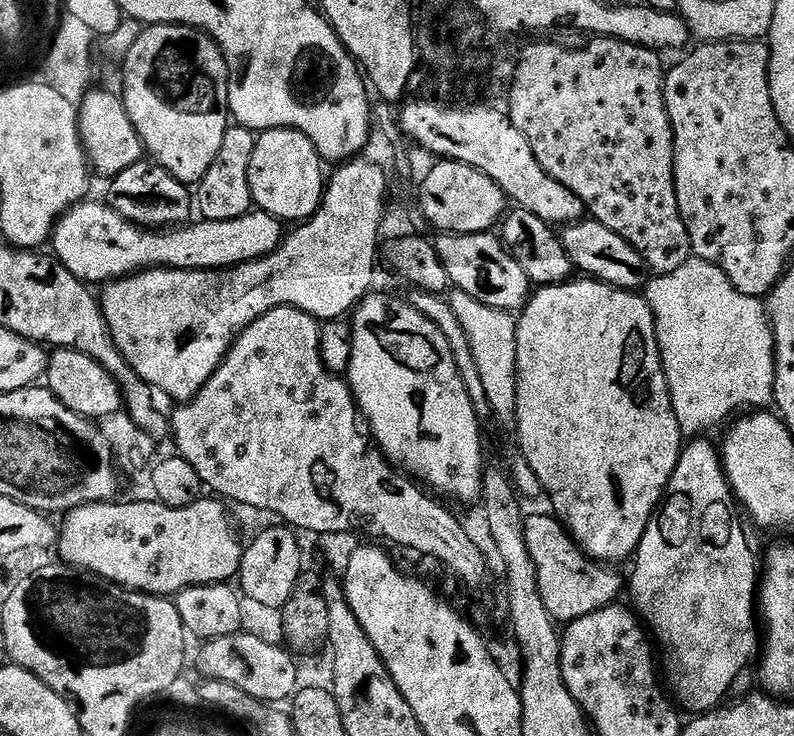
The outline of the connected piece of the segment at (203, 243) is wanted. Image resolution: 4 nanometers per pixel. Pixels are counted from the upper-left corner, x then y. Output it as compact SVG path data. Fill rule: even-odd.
M81 202L75 208L64 213L56 222L50 237L50 248L56 251L55 259L69 271L76 280L85 285L107 285L109 282L119 282L133 274L145 270L223 270L234 268L238 264L249 264L262 256L269 256L282 243L281 221L265 212L253 210L244 216L239 216L226 222L196 222L193 228L180 226L175 230L162 230L160 234L152 234L150 230L129 224L127 220L117 216L111 208L100 204Z

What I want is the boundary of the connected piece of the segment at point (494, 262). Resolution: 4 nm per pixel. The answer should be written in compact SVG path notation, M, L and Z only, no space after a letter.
M476 232L472 236L444 234L435 241L436 252L447 272L447 279L459 291L467 296L476 292L473 297L490 308L503 308L514 314L519 313L527 304L534 291L534 285L528 279L526 270L516 261L515 256L499 239L488 232Z

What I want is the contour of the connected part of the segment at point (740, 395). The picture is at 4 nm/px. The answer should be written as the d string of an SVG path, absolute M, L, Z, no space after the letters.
M695 258L669 276L656 276L653 281L646 299L656 324L658 364L661 369L664 367L664 380L668 383L668 400L672 403L670 415L680 427L681 437L696 438L718 427L731 412L739 413L739 408L752 396L752 356L744 349L744 343L748 340L752 320L759 316L761 319L762 304L759 299L736 291L717 265Z

